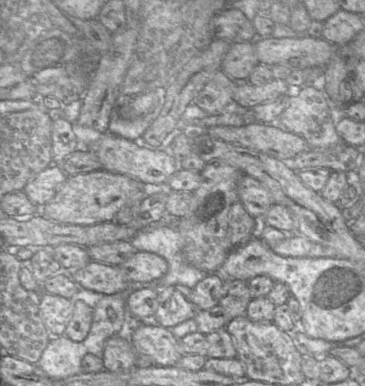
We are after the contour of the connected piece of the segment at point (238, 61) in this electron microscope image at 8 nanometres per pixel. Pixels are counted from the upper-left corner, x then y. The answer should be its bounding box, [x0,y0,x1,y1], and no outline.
[220,42,258,84]

